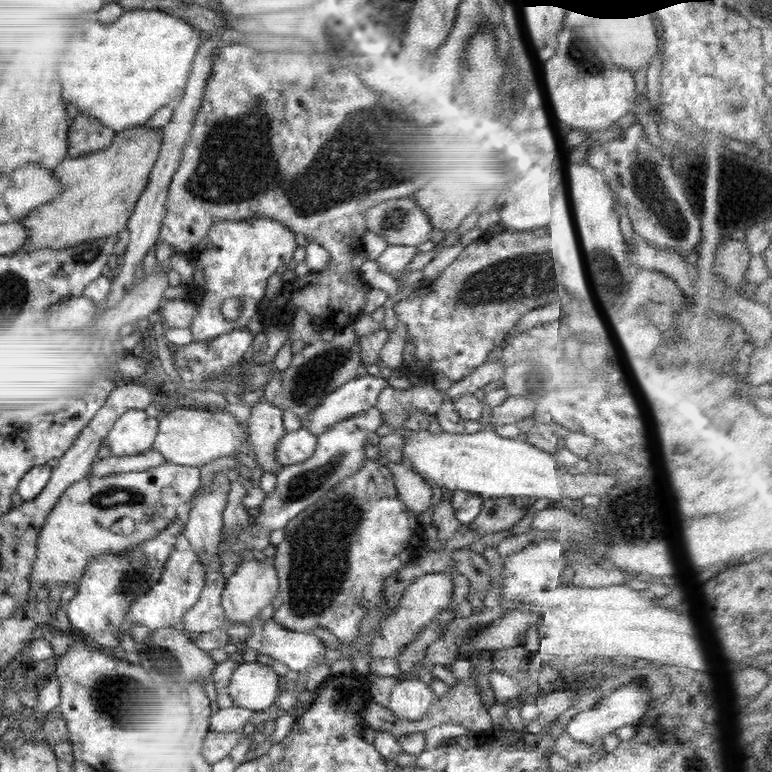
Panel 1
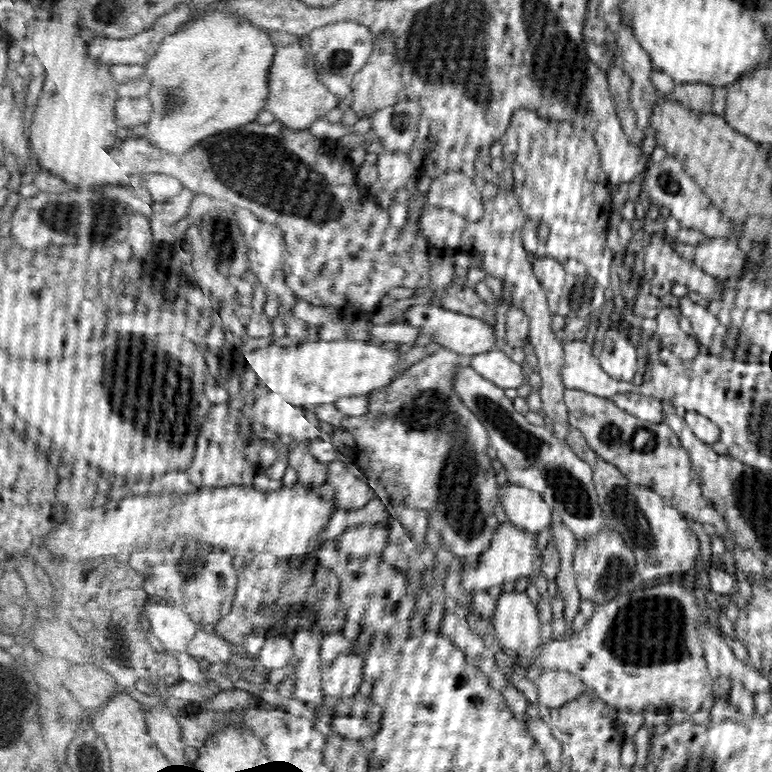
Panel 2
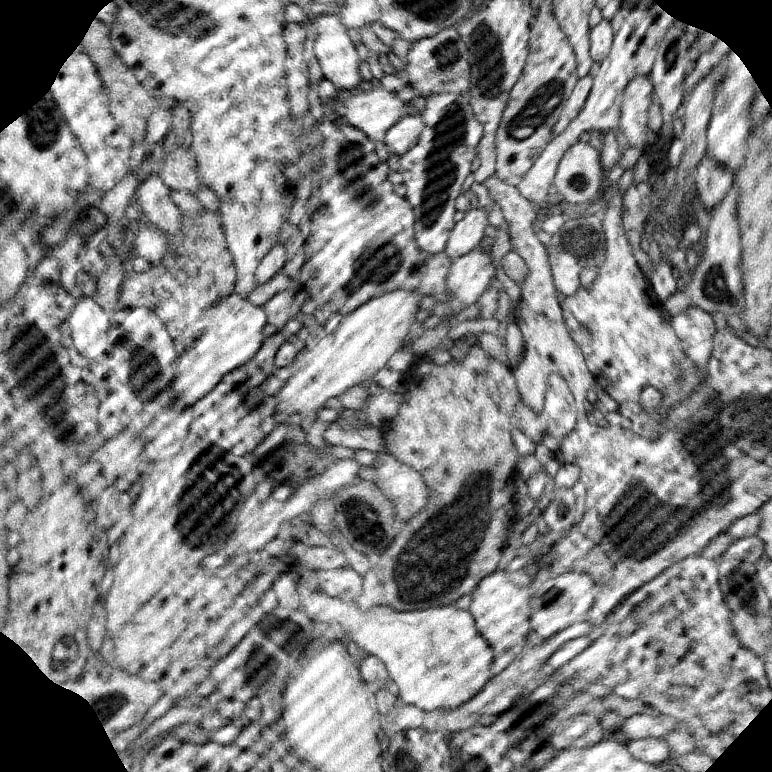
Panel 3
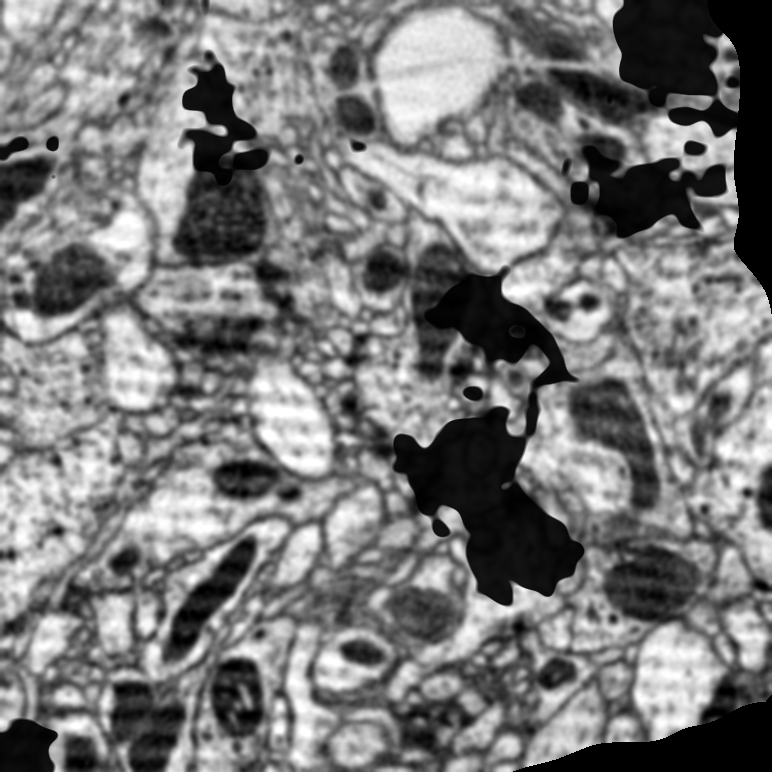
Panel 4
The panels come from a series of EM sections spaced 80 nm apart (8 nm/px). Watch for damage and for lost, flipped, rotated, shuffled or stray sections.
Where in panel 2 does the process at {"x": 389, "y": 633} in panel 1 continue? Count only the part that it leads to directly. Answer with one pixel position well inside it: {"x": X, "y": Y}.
{"x": 365, "y": 540}

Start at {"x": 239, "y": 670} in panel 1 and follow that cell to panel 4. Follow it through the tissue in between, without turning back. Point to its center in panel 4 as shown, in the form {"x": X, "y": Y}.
{"x": 55, "y": 632}

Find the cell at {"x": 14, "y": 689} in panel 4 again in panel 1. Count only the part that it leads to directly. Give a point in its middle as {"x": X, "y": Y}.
{"x": 214, "y": 747}

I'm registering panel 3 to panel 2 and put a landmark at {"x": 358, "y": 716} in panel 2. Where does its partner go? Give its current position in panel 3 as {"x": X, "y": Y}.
{"x": 173, "y": 128}

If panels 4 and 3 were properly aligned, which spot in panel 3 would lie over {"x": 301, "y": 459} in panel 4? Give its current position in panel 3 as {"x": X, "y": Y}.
{"x": 399, "y": 300}

